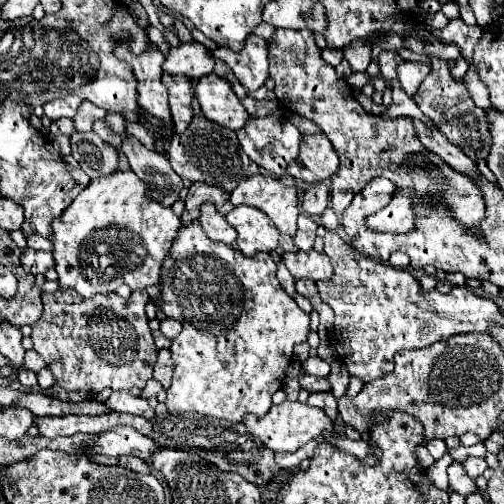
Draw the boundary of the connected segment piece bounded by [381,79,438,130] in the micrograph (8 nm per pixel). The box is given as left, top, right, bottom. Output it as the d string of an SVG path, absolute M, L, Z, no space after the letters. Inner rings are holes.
M386 79L386 84L387 86L393 87L393 92L392 102L389 109L381 114L385 119L394 119L399 116L409 116L421 119L427 127L438 130L435 123L433 123L433 121L431 121L428 117L425 117L425 115L421 113L417 104L402 90L398 79Z

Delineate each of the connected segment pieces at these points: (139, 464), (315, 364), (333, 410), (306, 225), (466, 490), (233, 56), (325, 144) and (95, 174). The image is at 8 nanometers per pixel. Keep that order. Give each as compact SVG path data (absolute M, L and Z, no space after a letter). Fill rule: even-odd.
M119 457L119 465L135 473L149 473L149 465L139 457Z
M309 357L309 359L303 363L303 369L305 369L309 375L315 375L315 377L327 377L327 375L329 375L329 363L325 363L325 361L319 359L319 357Z
M311 393L307 403L323 409L327 413L327 417L331 417L331 419L337 417L337 399L333 397L333 393Z
M301 213L299 219L297 219L297 233L293 237L295 245L301 251L311 251L313 249L313 241L315 241L315 231L317 231L315 219L311 219L309 215Z
M451 463L447 473L449 473L449 485L451 485L451 489L453 489L455 493L467 497L467 495L471 495L471 493L477 491L475 481L465 473L463 465L459 465L459 463Z
M251 35L245 41L245 47L239 53L229 51L223 57L223 49L215 49L215 59L221 59L229 65L229 69L235 73L239 83L247 91L255 91L265 85L267 81L267 67L269 67L269 53L265 49L265 39Z
M303 135L299 157L289 165L287 173L305 183L327 181L337 173L339 157L325 135Z
M93 131L73 133L71 149L75 161L91 179L99 179L117 171L117 149L97 137L97 133Z

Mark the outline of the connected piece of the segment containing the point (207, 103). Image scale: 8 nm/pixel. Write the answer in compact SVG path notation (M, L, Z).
M215 73L205 75L197 81L195 97L205 119L231 131L239 131L249 119L249 113L241 105L239 97L233 93L229 81L217 77Z

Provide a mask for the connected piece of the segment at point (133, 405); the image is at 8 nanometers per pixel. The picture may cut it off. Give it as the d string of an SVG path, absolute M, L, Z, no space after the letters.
M113 391L107 405L113 409L113 411L123 411L123 413L131 413L131 415L141 415L141 417L147 417L147 419L153 419L155 417L155 411L153 407L149 405L147 399L143 397L137 397L133 395L131 391Z

